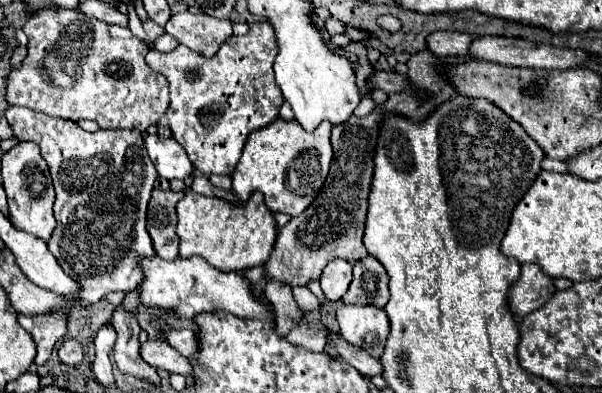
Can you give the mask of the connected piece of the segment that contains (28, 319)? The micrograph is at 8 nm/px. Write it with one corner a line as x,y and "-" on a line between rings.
55,310
55,312
45,312
45,314
33,314
33,316
23,316
17,314
19,324
33,336
37,344
37,356
35,364
41,366
49,360
49,354
65,334
67,334
67,320
69,314

